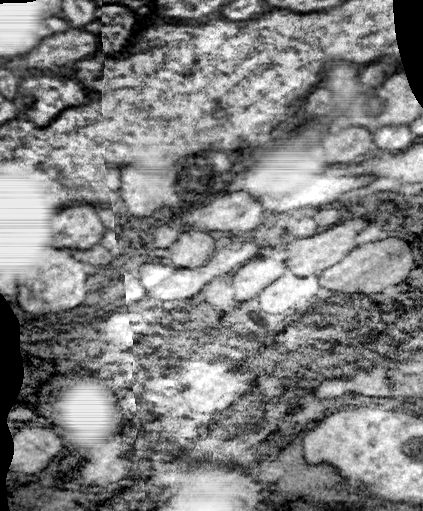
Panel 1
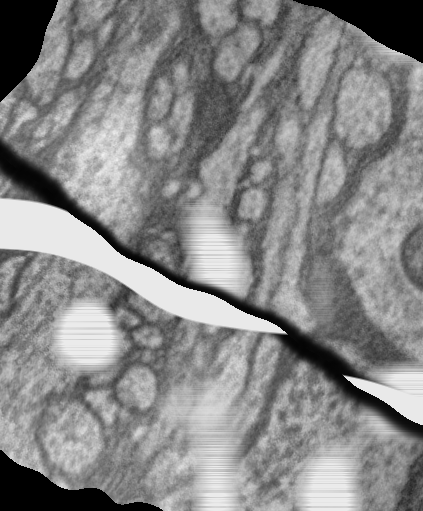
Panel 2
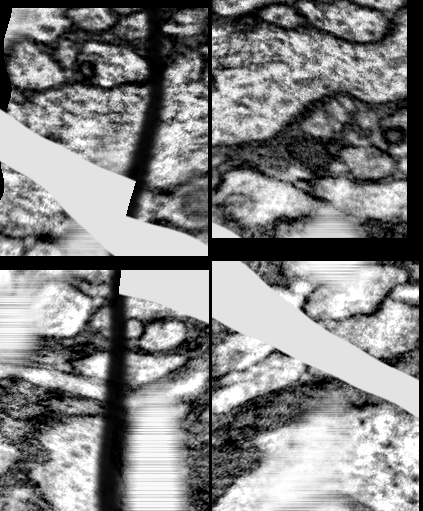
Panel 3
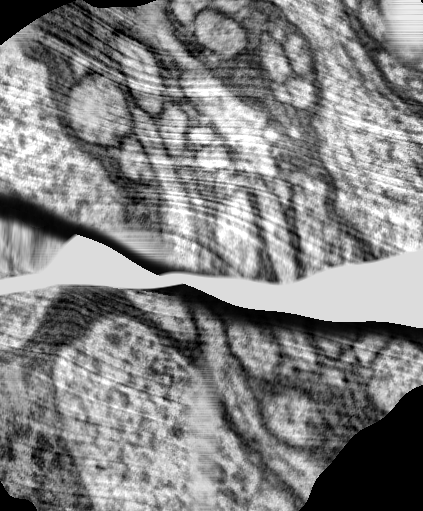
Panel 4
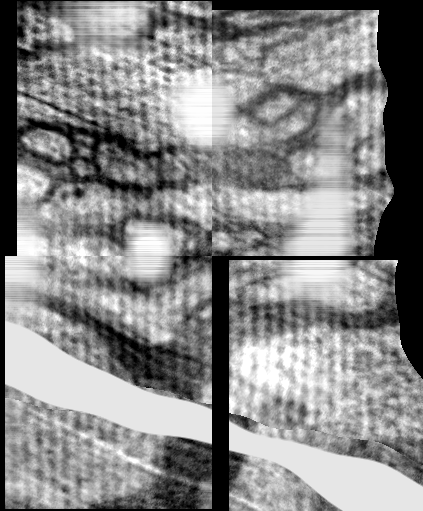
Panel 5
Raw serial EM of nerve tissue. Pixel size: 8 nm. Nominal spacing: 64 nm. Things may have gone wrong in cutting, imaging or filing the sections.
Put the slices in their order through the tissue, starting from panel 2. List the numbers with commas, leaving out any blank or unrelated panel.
2, 4, 5, 3, 1

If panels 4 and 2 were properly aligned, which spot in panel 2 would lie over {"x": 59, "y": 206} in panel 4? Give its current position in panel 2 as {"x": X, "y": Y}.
{"x": 407, "y": 204}

